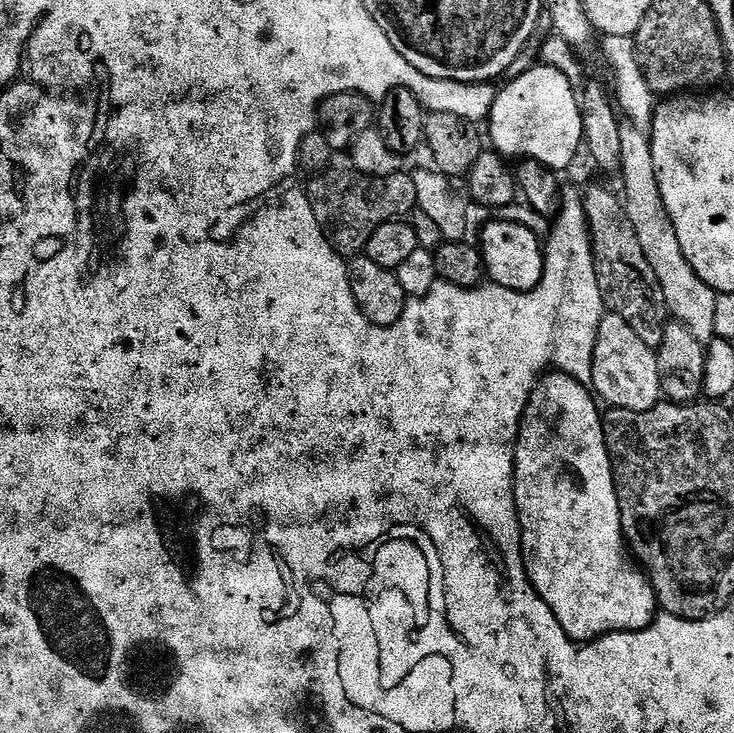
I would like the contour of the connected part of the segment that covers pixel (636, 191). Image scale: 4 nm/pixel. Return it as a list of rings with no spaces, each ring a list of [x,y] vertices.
[[[622,127],[622,166],[619,175],[624,176],[624,209],[634,225],[634,234],[638,234],[642,254],[646,254],[646,262],[650,262],[650,270],[654,270],[658,286],[662,286],[662,294],[664,301],[668,303],[671,319],[677,324],[684,324],[686,330],[694,334],[694,338],[702,342],[712,340],[716,336],[714,310],[718,293],[706,286],[702,278],[698,278],[698,274],[682,254],[682,246],[670,222],[666,202],[662,202],[662,190],[658,190],[658,174],[654,170],[651,139],[639,128]]]

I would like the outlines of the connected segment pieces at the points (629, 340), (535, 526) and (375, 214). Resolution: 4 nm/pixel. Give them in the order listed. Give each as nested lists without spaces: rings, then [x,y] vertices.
[[[606,314],[598,326],[590,388],[603,403],[605,400],[608,408],[646,411],[662,400],[656,353],[638,338],[638,334],[634,334],[634,330],[630,330],[630,325],[622,318]]]
[[[549,371],[537,380],[528,399],[524,417],[520,420],[520,432],[516,435],[514,487],[516,511],[520,514],[520,547],[524,554],[524,571],[528,574],[528,581],[532,583],[533,590],[540,595],[542,602],[546,602],[546,606],[550,606],[554,618],[558,618],[564,633],[577,642],[591,642],[600,639],[601,636],[609,636],[612,632],[641,632],[643,628],[650,627],[658,615],[652,585],[626,551],[624,531],[619,518],[618,494],[615,492],[614,474],[611,472],[611,458],[607,453],[606,438],[603,434],[602,412],[601,409],[596,409],[596,404],[598,405],[597,397],[590,391],[589,385],[578,382],[565,372]]]
[[[348,154],[333,155],[326,171],[309,180],[312,181],[306,187],[306,203],[324,237],[345,258],[361,255],[378,226],[391,220],[404,220],[417,211],[415,186],[407,171],[389,176],[362,174]]]

